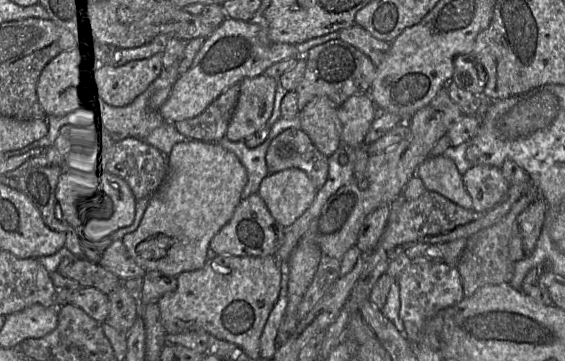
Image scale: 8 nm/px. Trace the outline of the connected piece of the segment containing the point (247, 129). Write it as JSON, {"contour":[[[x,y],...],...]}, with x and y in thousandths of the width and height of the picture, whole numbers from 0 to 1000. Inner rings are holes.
{"contour":[[[469,205],[432,216],[423,227],[425,258],[398,380],[432,391],[467,352],[481,319],[490,219]]]}

